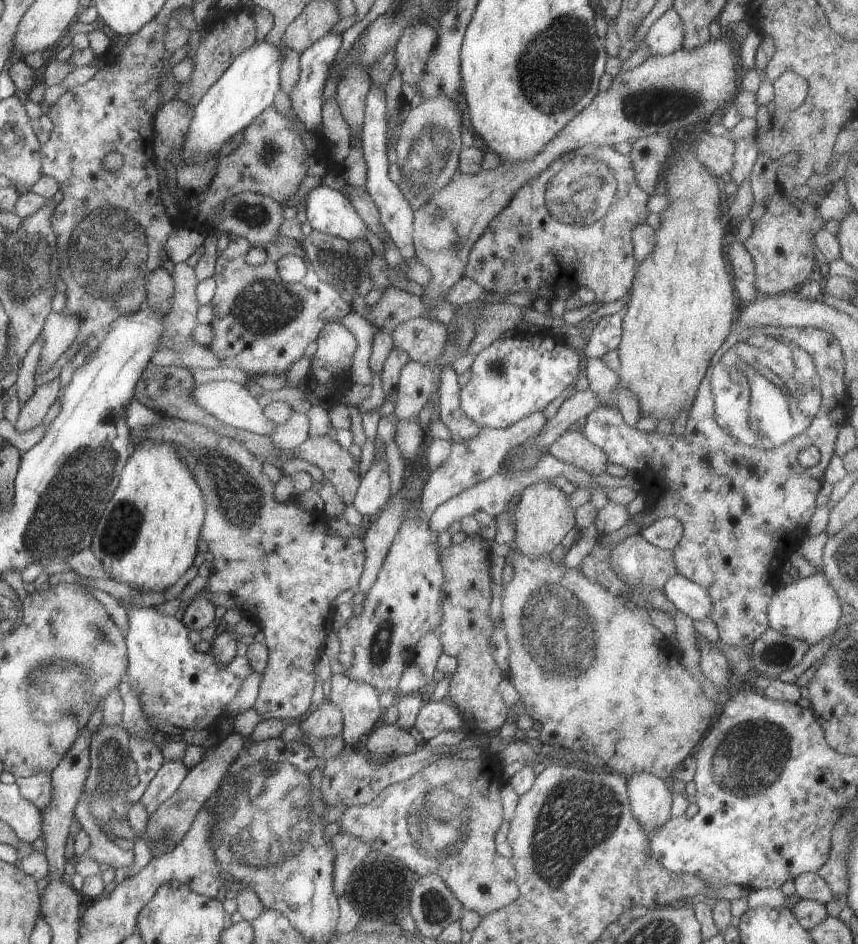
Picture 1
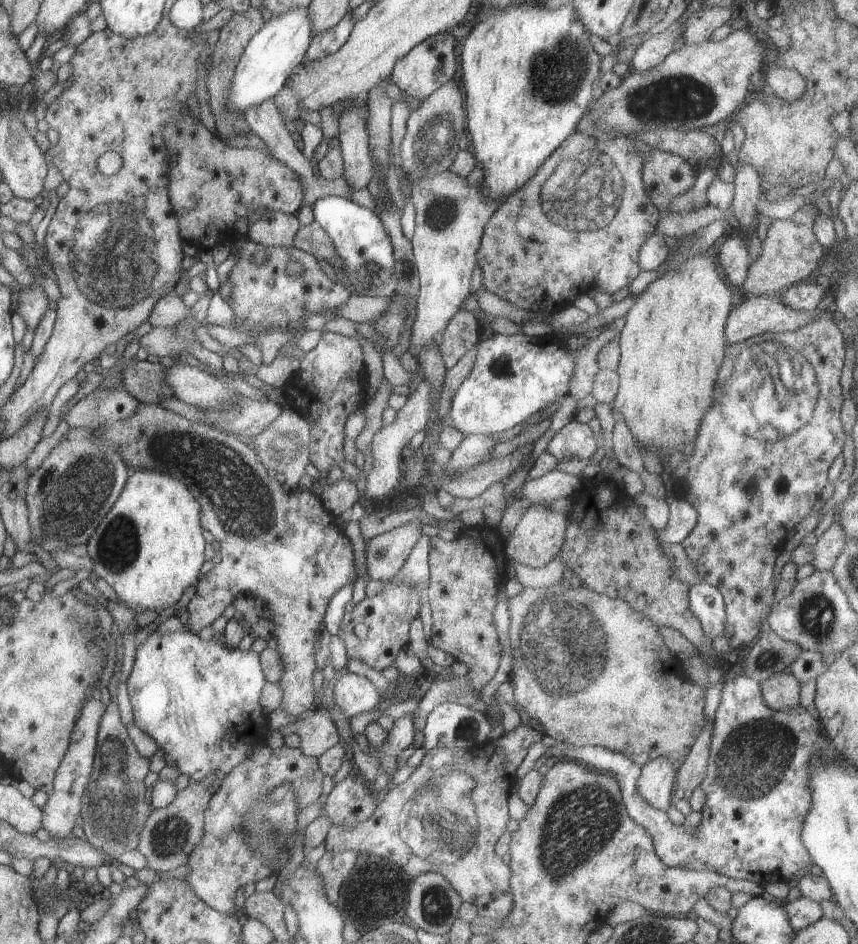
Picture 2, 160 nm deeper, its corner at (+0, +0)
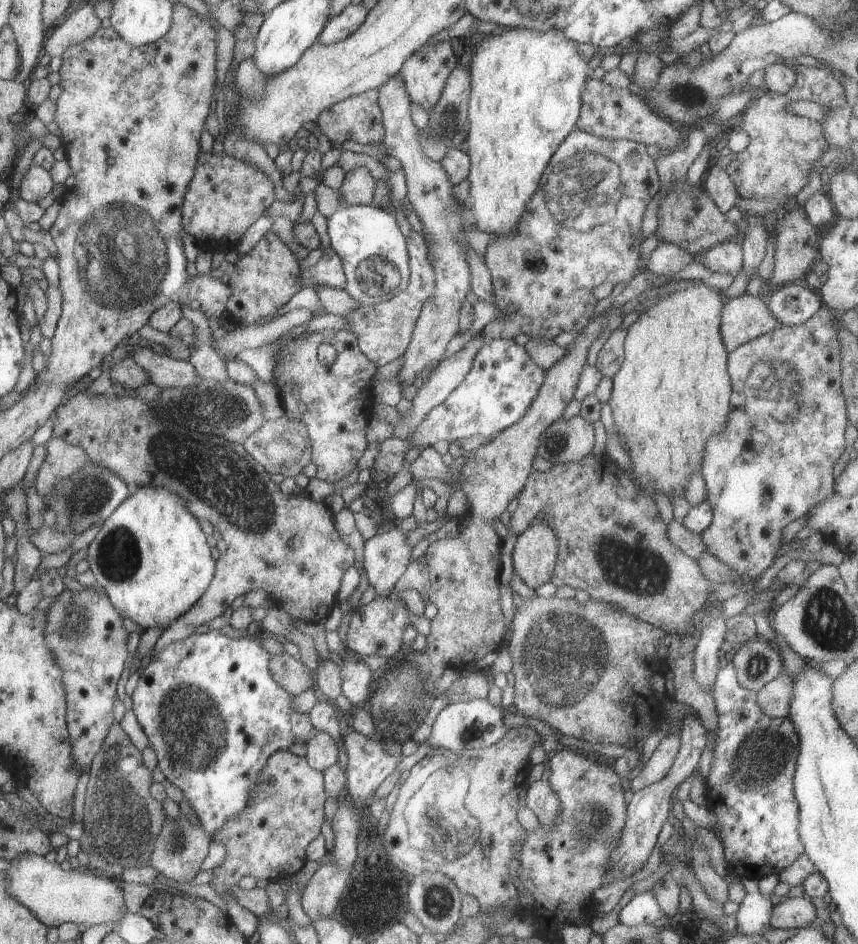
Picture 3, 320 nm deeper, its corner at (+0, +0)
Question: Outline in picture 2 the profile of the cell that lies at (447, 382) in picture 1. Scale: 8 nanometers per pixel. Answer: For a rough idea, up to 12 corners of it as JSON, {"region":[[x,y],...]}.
{"region":[[468,310],[448,322],[438,350],[447,369],[479,342]]}

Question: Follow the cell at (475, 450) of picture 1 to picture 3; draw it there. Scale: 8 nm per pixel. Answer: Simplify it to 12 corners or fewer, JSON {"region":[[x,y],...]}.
{"region":[[390,525],[366,539],[363,568],[388,597],[411,562],[406,534]]}

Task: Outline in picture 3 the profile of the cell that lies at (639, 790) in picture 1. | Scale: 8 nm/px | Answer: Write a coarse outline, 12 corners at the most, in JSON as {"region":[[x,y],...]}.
{"region":[[666,735],[642,772],[630,782],[643,790],[660,782],[674,765],[679,736]]}

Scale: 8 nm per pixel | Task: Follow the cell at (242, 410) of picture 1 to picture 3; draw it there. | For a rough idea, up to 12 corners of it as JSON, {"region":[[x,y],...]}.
{"region":[[128,343],[131,358],[164,388],[188,388],[198,374],[188,361]]}

